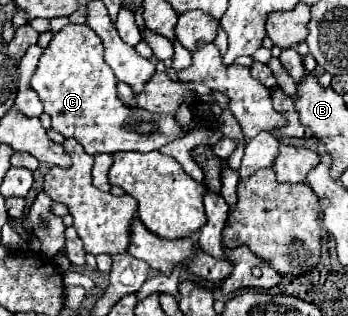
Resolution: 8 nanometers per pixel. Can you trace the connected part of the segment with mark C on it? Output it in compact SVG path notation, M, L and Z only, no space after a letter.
M68 24L53 34L32 76L32 90L52 118L52 128L64 138L78 140L86 154L100 152L152 152L184 134L174 116L150 114L142 108L128 108L116 96L116 76L104 62L104 48L88 26Z

